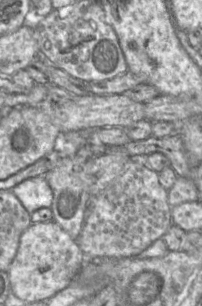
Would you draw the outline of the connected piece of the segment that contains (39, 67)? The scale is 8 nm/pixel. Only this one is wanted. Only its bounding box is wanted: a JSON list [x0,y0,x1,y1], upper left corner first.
[25,54,90,96]

